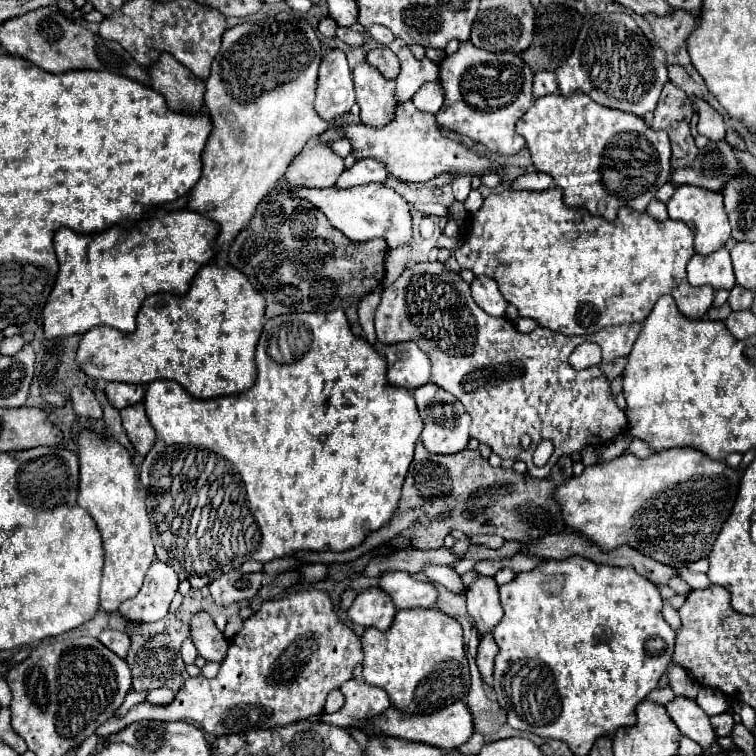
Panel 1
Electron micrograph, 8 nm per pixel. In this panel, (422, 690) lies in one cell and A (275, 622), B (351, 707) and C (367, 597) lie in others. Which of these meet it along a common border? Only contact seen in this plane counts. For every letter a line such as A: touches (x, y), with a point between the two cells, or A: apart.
A: touches (361, 650)
B: touches (380, 687)
C: touches (383, 630)

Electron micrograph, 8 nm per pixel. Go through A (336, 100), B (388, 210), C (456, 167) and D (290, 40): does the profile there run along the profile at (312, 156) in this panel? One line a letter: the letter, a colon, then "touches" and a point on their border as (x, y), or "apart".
A: apart
B: touches (311, 187)
C: touches (323, 143)
D: touches (293, 158)

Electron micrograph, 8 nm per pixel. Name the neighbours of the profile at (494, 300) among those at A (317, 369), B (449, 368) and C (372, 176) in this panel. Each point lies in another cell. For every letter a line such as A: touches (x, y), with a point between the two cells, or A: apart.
A: apart
B: touches (480, 306)
C: apart

